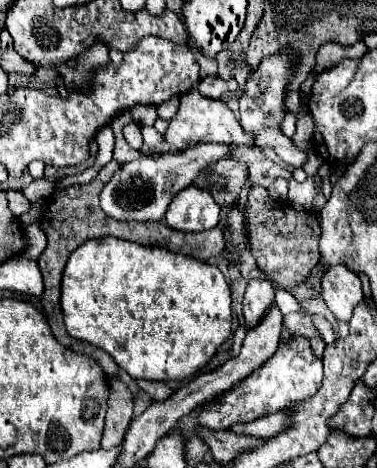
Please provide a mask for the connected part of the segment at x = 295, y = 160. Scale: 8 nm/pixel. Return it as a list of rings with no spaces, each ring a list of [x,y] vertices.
[[[278,53],[274,57],[266,57],[266,61],[262,61],[262,65],[250,75],[250,79],[246,81],[244,93],[240,97],[240,125],[244,129],[244,133],[254,133],[256,147],[272,147],[278,157],[290,165],[290,167],[302,167],[308,159],[308,153],[298,149],[292,139],[288,139],[286,135],[282,135],[278,121],[280,121],[280,113],[278,109],[284,109],[282,105],[282,93],[284,93],[284,85],[286,85],[286,77],[290,73],[290,65],[296,61],[296,57],[290,57],[290,53]]]

